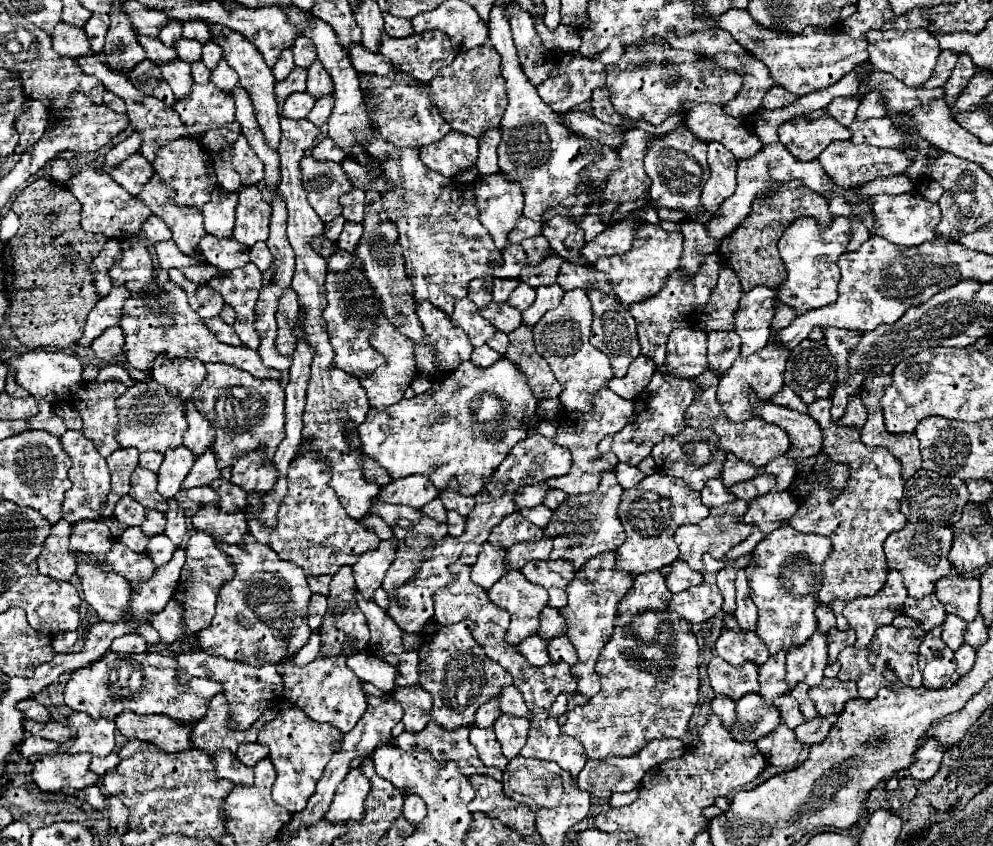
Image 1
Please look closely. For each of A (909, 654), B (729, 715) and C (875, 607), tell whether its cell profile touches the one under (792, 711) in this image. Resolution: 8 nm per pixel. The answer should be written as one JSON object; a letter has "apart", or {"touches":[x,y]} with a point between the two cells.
{"A":"apart","B":"apart","C":"apart"}

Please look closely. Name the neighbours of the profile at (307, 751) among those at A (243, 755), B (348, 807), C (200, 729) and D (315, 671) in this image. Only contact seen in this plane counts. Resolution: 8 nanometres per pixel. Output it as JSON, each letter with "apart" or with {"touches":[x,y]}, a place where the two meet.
{"A":{"touches":[265,746]},"B":"apart","C":{"touches":[265,723]},"D":{"touches":[316,720]}}

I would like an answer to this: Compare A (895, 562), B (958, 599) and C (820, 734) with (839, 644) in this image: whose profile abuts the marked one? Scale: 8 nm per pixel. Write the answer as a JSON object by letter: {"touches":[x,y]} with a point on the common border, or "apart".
{"A":"apart","B":"apart","C":"apart"}

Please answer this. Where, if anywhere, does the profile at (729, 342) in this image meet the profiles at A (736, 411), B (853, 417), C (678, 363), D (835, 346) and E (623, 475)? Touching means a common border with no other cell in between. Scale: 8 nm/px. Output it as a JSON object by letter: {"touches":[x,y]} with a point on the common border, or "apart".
{"A":{"touches":[730,366]},"B":"apart","C":{"touches":[706,351]},"D":"apart","E":"apart"}

